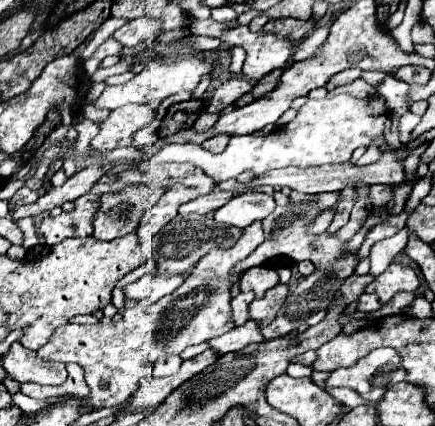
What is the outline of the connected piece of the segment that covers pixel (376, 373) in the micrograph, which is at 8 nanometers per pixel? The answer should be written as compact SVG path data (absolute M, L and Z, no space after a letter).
M375 348L355 366L335 370L325 384L329 388L353 388L363 400L377 402L385 394L385 390L403 380L405 368L401 366L399 354L393 348Z

